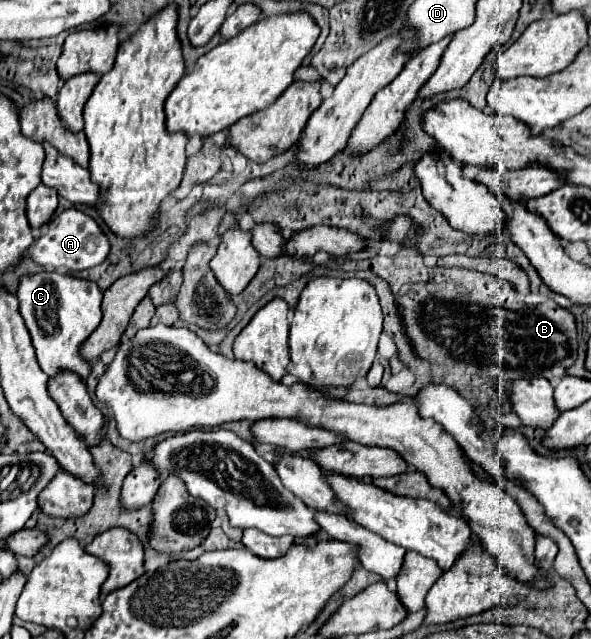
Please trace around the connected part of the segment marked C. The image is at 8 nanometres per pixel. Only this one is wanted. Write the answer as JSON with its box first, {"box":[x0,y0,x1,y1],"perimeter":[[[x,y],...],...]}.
{"box":[17,272,103,382],"perimeter":[[[41,272],[21,278],[17,298],[19,312],[31,334],[41,370],[51,378],[63,370],[69,370],[79,374],[79,378],[85,382],[91,374],[91,366],[79,354],[79,348],[101,322],[103,292],[95,286],[95,282],[57,272]]]}

